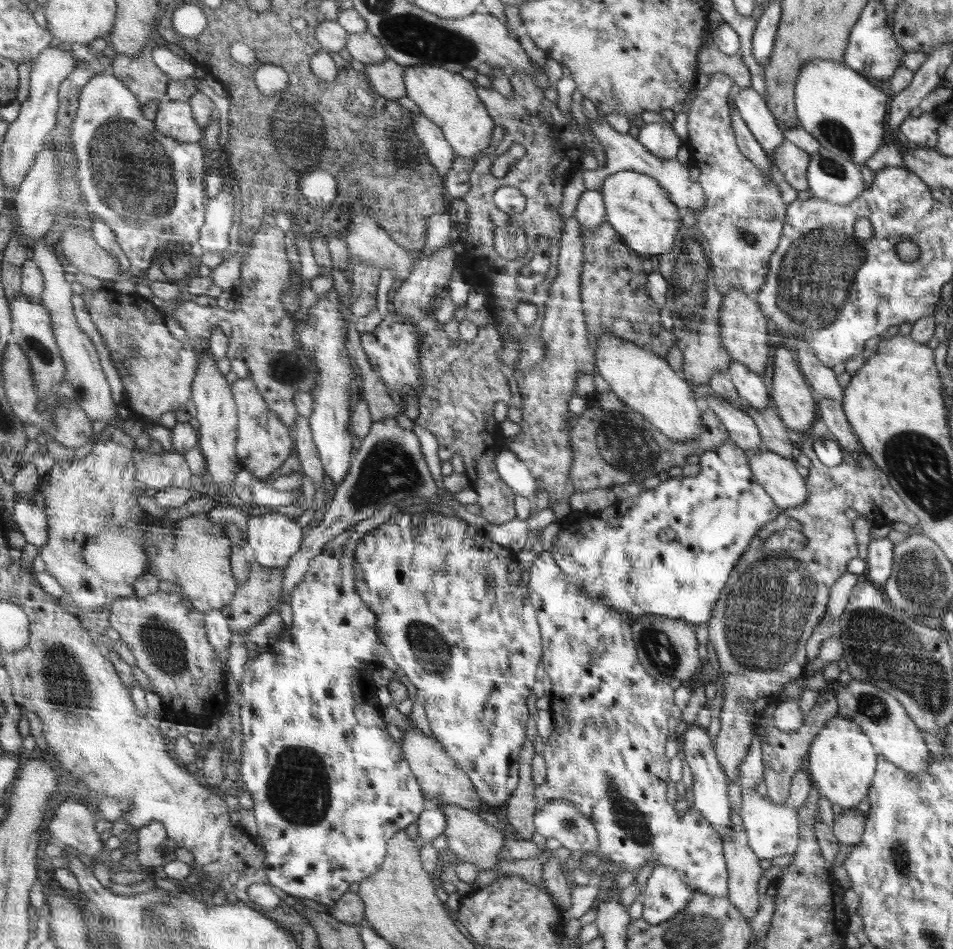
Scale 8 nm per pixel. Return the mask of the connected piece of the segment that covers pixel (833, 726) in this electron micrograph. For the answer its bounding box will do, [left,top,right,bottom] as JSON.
[806,714,878,810]

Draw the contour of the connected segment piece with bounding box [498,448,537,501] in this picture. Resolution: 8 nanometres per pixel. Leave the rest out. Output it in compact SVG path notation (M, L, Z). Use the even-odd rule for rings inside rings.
M509 448L500 450L498 454L498 471L515 494L520 494L529 501L535 497L536 479L532 476L531 470L528 470L526 463Z

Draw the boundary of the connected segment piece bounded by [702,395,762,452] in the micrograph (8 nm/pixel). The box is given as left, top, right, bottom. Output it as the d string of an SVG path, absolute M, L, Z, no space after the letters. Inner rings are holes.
M711 395L706 398L706 404L702 407L712 410L718 416L718 420L721 420L724 428L729 432L730 439L734 440L740 449L747 452L760 450L762 447L760 432L754 419L746 412L738 410L728 401Z

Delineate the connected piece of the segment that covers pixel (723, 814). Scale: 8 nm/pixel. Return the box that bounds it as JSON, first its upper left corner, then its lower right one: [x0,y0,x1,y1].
[680,725,732,840]

